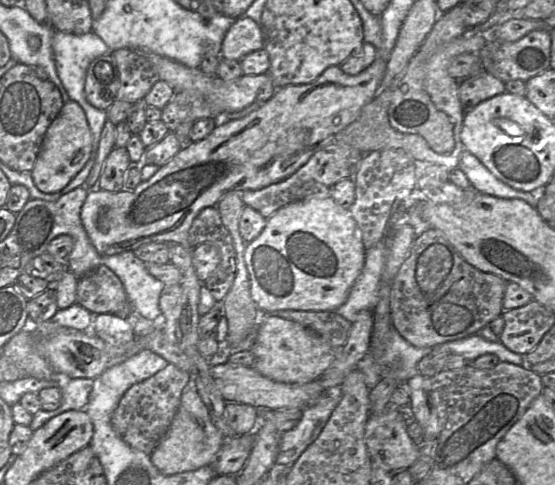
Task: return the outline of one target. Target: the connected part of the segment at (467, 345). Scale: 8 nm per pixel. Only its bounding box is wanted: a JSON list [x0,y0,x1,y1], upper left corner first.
[437,333,524,365]

